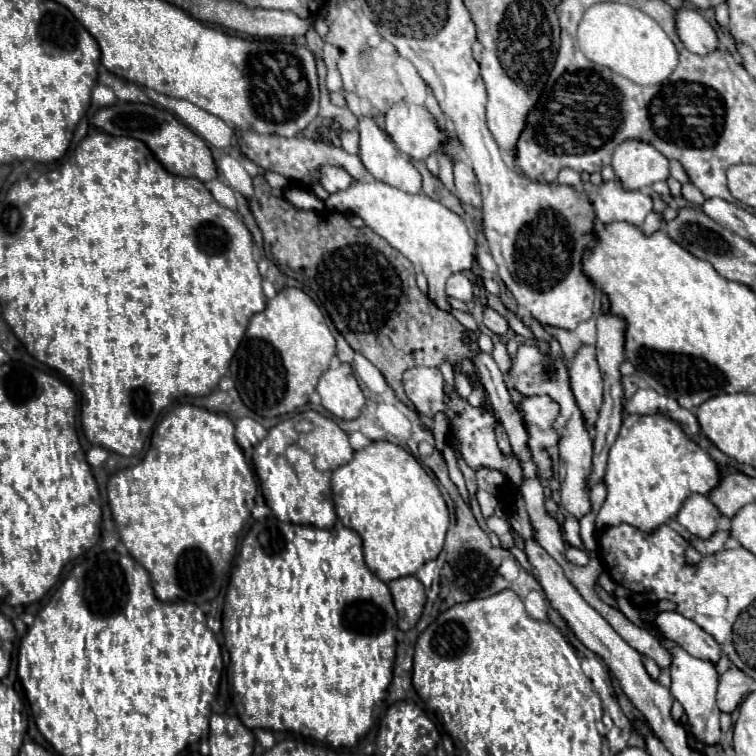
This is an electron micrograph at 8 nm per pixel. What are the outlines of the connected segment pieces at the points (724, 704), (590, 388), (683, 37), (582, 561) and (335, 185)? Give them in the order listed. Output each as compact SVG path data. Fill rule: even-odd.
M730 667L719 677L716 703L722 713L732 713L752 689L752 679L736 667Z
M582 345L578 349L576 357L570 361L570 379L574 397L588 421L588 427L592 427L602 405L602 375L596 363L594 345Z
M690 7L676 9L676 29L682 45L696 55L708 55L716 49L718 37L712 25Z
M568 547L566 549L566 559L572 563L572 565L586 565L590 561L588 553L584 549L578 549L578 547Z
M326 165L326 167L322 167L320 183L322 183L322 187L324 187L328 193L336 193L336 191L348 189L348 185L352 183L352 177L350 177L348 171L344 171L342 167Z

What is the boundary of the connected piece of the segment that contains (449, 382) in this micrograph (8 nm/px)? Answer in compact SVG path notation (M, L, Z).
M444 361L440 365L439 369L444 377L445 382L444 391L446 393L446 401L448 401L448 395L450 395L450 393L455 389L454 370L448 361Z

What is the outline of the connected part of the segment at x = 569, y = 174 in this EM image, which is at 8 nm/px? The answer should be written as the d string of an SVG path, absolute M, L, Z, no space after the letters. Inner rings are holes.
M562 169L562 171L558 173L558 183L578 187L578 185L580 185L580 173L576 173L576 171L572 171L572 169Z

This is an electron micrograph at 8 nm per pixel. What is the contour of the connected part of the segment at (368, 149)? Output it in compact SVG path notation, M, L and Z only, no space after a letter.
M362 117L358 133L360 133L358 157L362 159L364 167L372 173L374 179L384 181L406 193L420 193L422 189L420 173L410 163L410 159L404 157L392 145L392 141L388 141L388 135L376 125L374 119Z

